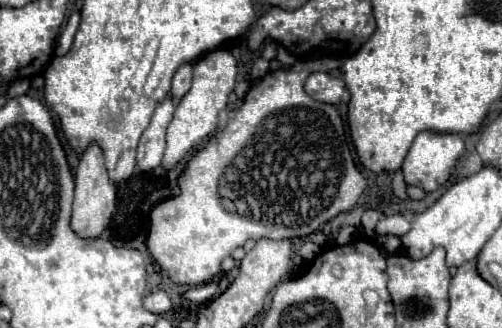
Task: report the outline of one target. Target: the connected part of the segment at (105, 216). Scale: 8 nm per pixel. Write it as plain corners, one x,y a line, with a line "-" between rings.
91,145
79,161
77,175
75,175
75,199
73,199
73,213
71,213
71,229
81,239
97,239
103,229
109,225
113,211
115,211
115,185
111,183
103,153
97,145

